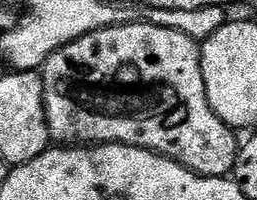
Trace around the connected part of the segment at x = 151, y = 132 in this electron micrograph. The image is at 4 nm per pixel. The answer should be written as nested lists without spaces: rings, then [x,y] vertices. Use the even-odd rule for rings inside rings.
[[[147,24],[110,28],[105,34],[93,34],[93,38],[85,38],[85,42],[72,42],[59,48],[59,52],[55,52],[44,63],[43,77],[47,83],[45,115],[49,136],[54,143],[121,142],[124,146],[138,146],[163,154],[166,158],[174,158],[188,170],[202,174],[205,178],[232,175],[233,167],[237,165],[238,135],[232,126],[217,117],[207,100],[201,46],[197,40],[179,30]]]

